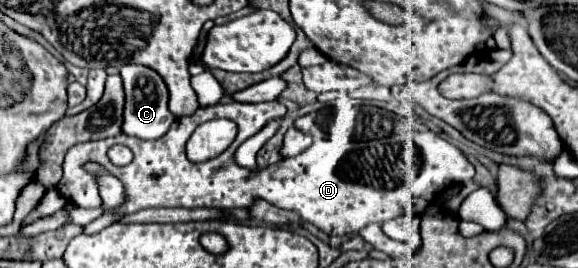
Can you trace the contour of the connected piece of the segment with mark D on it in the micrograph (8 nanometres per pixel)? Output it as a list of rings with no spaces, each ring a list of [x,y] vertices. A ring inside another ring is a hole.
[[[219,102],[215,106],[199,108],[193,116],[177,118],[169,132],[159,140],[139,140],[135,136],[115,136],[95,142],[75,144],[63,162],[63,178],[57,190],[81,208],[99,208],[99,184],[97,176],[89,174],[83,166],[87,162],[101,164],[109,174],[117,176],[127,192],[127,202],[115,210],[133,214],[141,208],[251,208],[255,200],[267,200],[269,204],[285,210],[295,210],[303,220],[319,226],[329,236],[343,236],[359,232],[371,222],[387,222],[401,214],[423,214],[427,206],[449,186],[461,184],[475,176],[473,164],[463,156],[459,148],[439,138],[435,132],[405,132],[367,142],[335,142],[317,140],[309,152],[297,154],[293,160],[279,160],[265,170],[247,170],[233,162],[233,154],[247,138],[255,136],[267,122],[281,118],[287,108],[281,102]],[[213,118],[227,118],[239,126],[235,142],[209,162],[193,164],[185,154],[185,144],[193,130]],[[113,144],[127,144],[133,152],[133,162],[127,166],[115,166],[107,158],[107,150]]]

